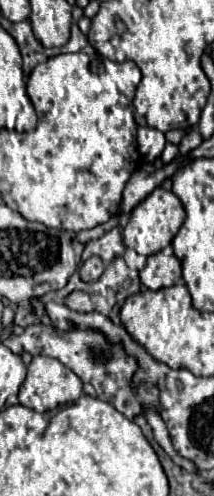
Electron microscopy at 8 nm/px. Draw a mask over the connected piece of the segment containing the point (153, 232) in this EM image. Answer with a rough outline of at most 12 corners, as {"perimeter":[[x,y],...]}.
{"perimeter":[[157,187],[129,215],[125,247],[155,255],[185,219],[173,191]]}

